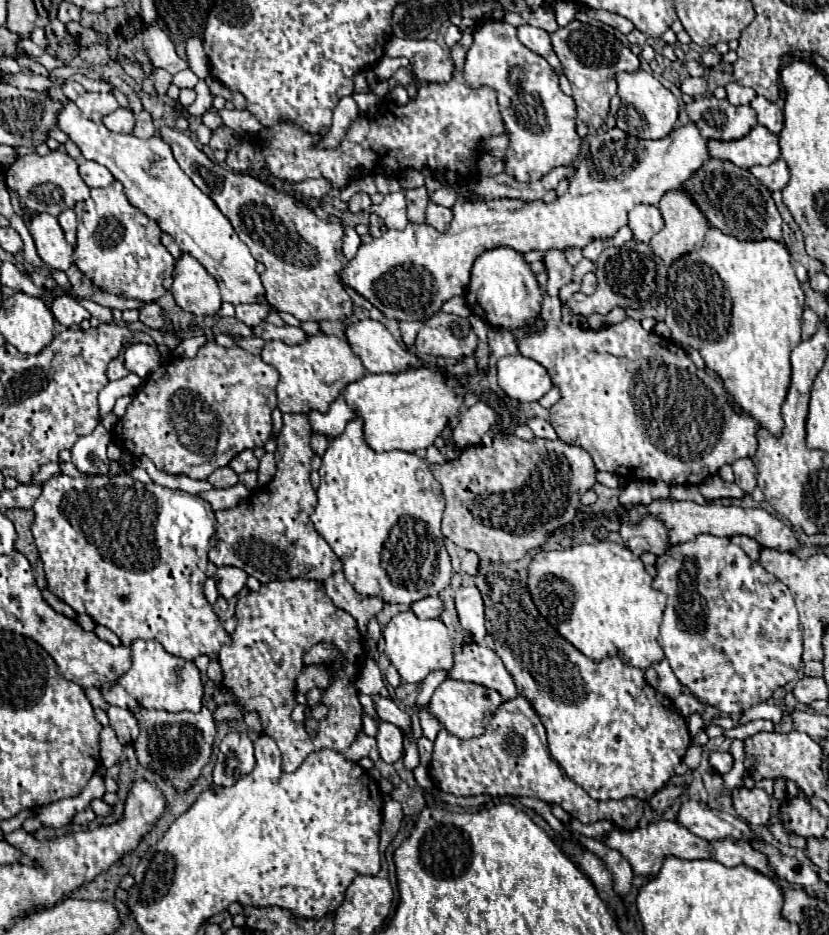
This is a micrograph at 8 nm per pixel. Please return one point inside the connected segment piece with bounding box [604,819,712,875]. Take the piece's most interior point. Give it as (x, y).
(644, 848)

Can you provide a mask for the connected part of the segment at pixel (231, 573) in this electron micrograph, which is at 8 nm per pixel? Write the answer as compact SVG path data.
M220 567L214 579L216 579L218 593L224 599L232 599L246 587L248 575L242 569L238 569L238 567Z

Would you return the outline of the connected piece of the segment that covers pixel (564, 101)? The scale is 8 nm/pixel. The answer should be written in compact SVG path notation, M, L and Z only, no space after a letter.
M504 19L480 21L474 29L474 43L466 55L464 79L472 87L490 85L498 93L500 113L510 137L506 173L516 181L536 181L558 165L570 165L580 151L576 133L576 105L564 95L558 75L548 61L516 37L516 27Z

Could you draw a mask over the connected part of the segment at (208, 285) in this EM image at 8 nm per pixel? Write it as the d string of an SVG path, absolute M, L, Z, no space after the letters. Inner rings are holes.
M182 253L174 267L172 295L176 303L194 315L216 315L220 309L220 289L208 271L190 255Z

